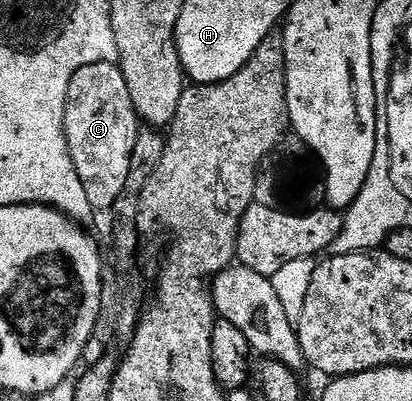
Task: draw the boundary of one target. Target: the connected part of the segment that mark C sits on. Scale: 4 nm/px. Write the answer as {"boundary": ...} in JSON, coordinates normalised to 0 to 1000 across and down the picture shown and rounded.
{"boundary":[[[284,160],[204,165],[175,185],[160,227],[155,334],[214,504],[231,524],[274,521],[301,454],[311,454],[311,414],[320,414],[320,364],[340,327],[340,302],[311,234],[311,204]]]}

